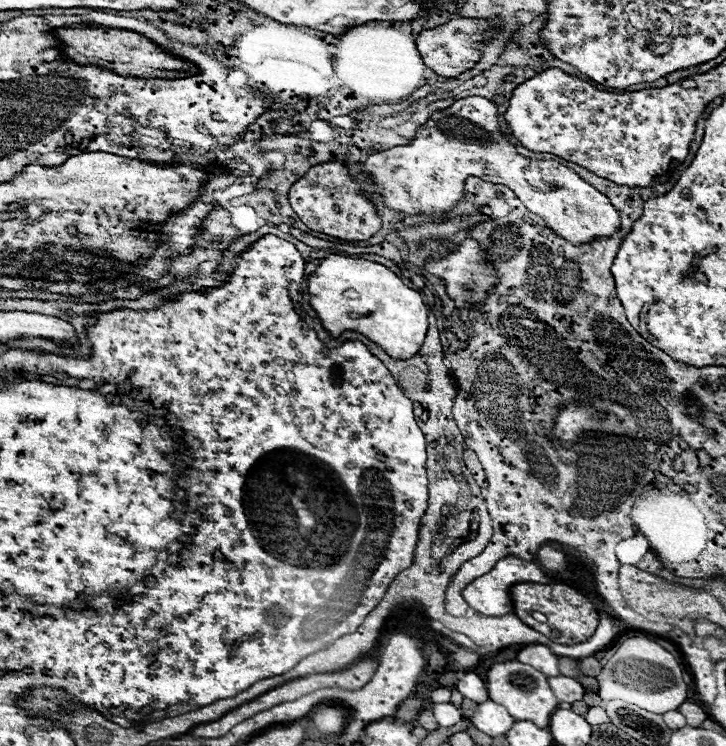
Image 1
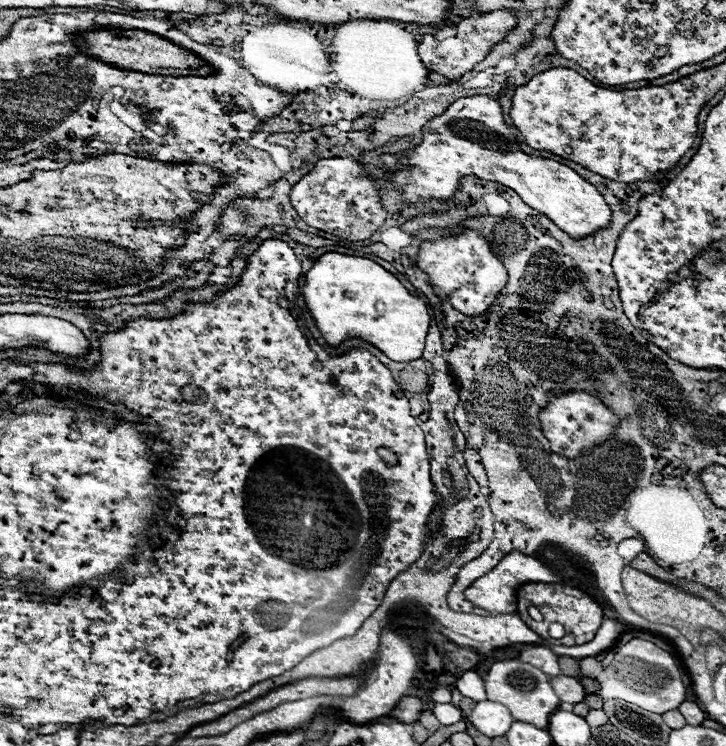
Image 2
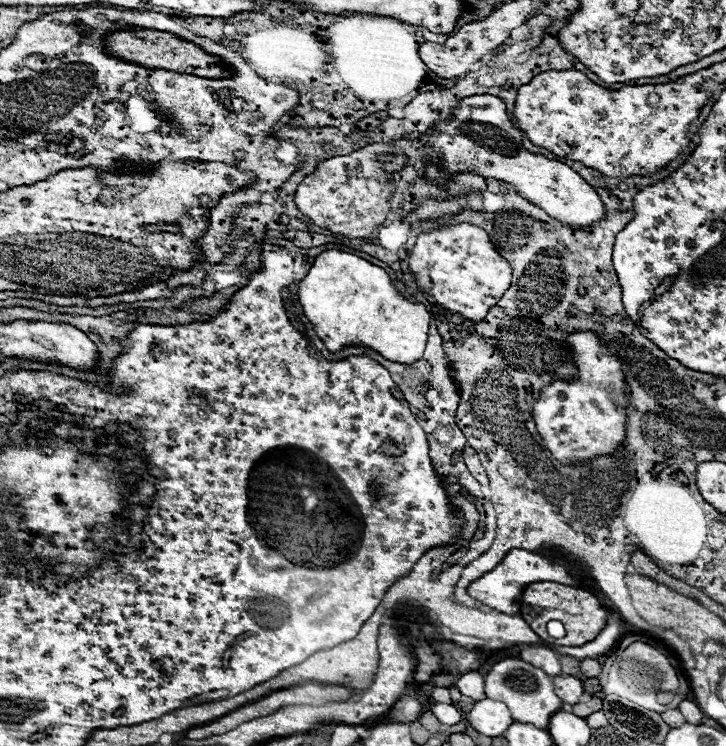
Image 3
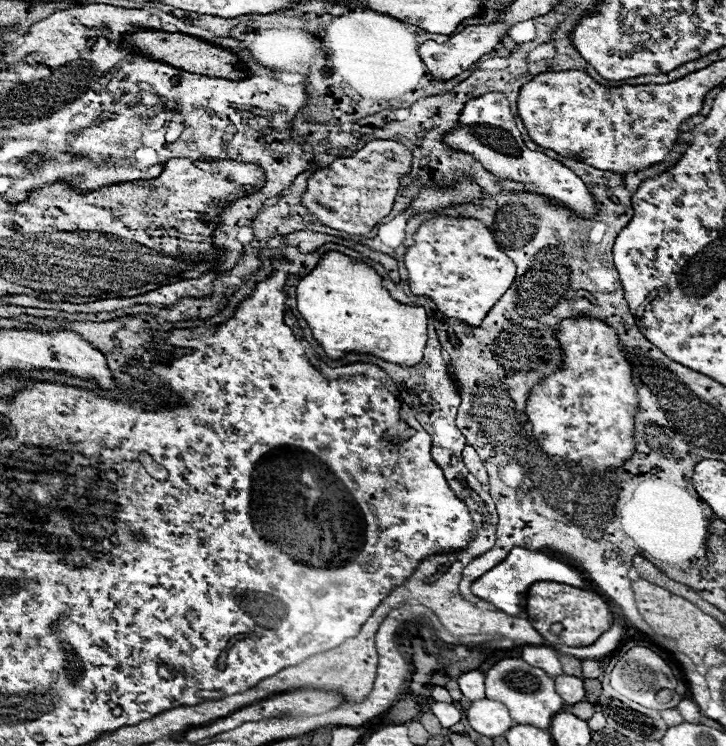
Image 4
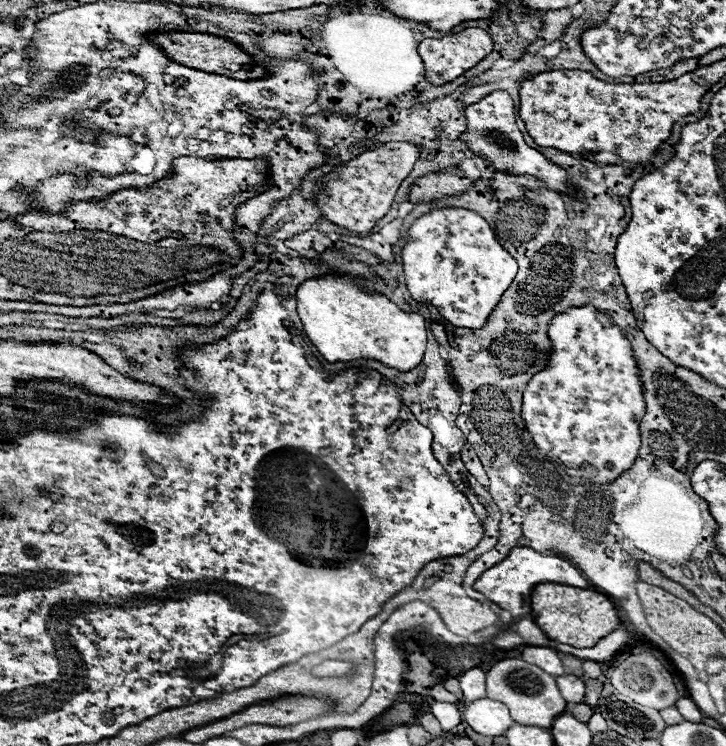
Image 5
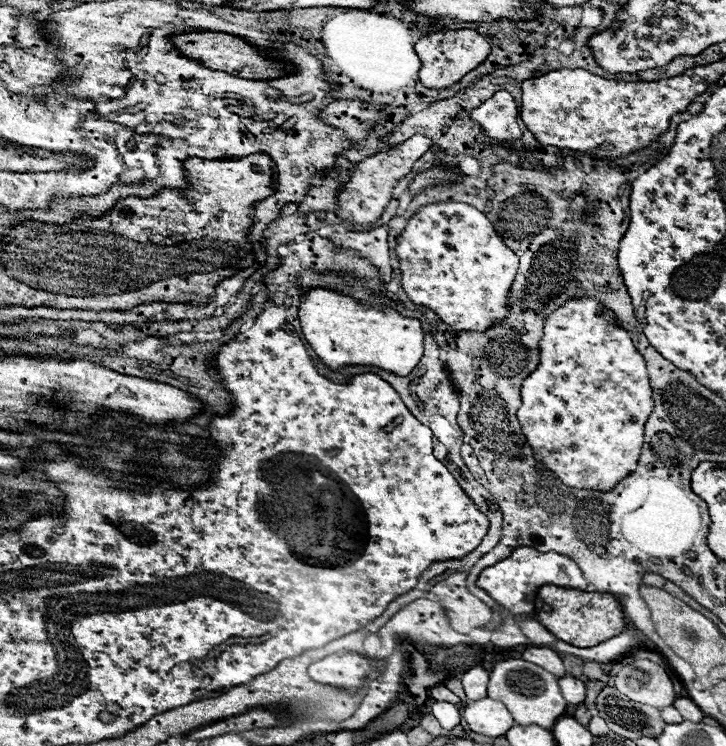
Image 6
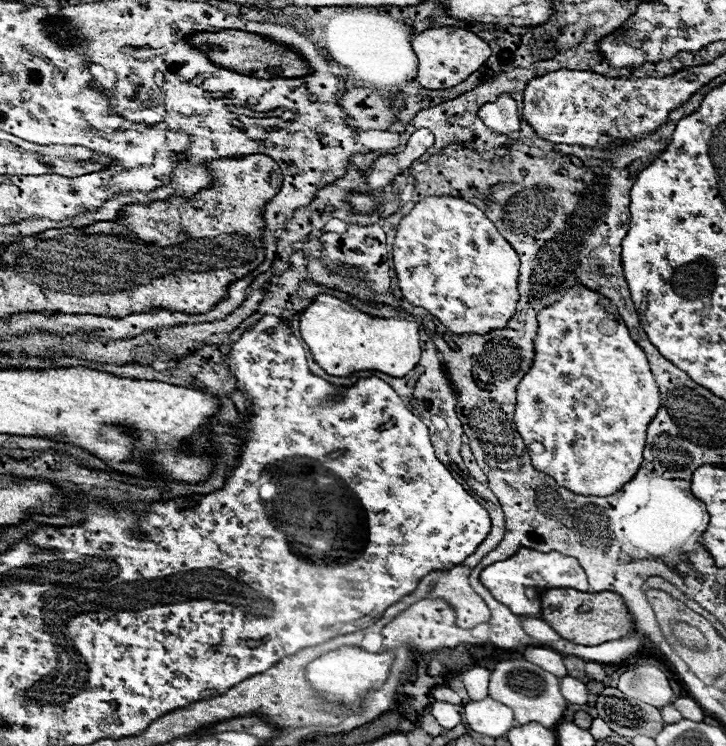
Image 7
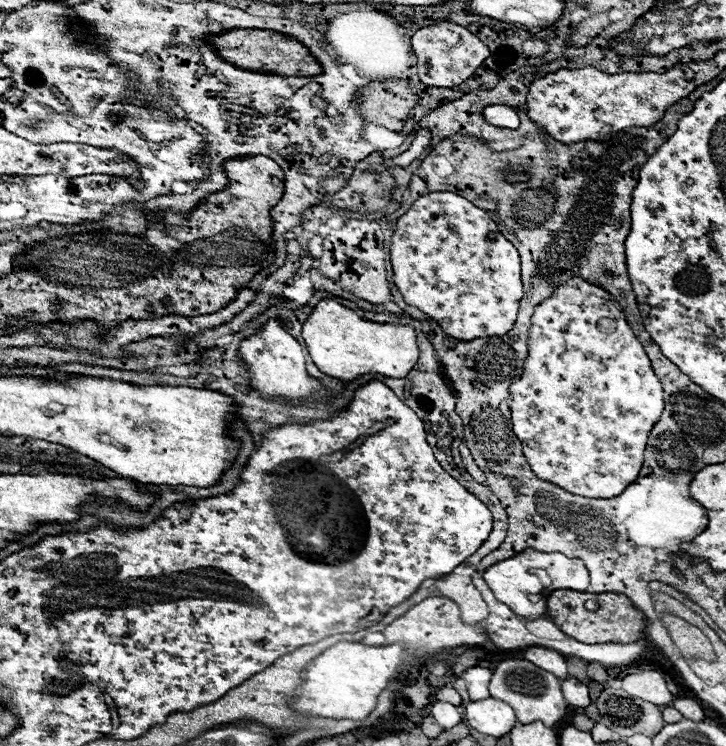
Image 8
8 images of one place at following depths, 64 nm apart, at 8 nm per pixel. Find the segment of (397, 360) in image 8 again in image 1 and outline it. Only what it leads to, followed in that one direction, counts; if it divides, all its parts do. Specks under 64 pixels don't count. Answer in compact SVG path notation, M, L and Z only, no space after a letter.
M330 254L310 276L308 292L312 308L332 336L340 336L344 330L356 330L378 342L392 358L410 358L424 342L428 308L422 296L378 262Z

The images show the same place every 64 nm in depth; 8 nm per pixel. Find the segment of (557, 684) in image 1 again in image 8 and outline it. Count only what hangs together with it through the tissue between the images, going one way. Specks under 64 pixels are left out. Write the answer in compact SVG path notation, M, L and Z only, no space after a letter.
M566 678L566 680L562 680L562 694L564 694L566 702L572 704L572 706L584 708L584 706L590 704L586 684L582 684L582 682L576 680L576 678Z

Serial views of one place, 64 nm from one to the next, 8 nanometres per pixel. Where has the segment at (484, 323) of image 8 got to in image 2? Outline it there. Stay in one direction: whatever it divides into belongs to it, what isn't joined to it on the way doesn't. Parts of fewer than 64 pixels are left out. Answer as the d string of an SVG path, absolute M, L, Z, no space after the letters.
M472 230L436 242L422 242L416 266L430 276L430 284L434 286L436 294L440 298L448 298L450 304L462 314L486 312L508 280L506 268L490 252L488 242Z

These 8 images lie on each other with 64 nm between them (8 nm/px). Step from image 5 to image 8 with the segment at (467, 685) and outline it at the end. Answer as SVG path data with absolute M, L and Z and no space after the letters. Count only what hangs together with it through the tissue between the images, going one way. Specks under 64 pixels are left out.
M472 666L462 674L468 692L470 692L470 700L484 700L488 698L488 682L492 678L492 670L488 668L480 668L480 666Z

